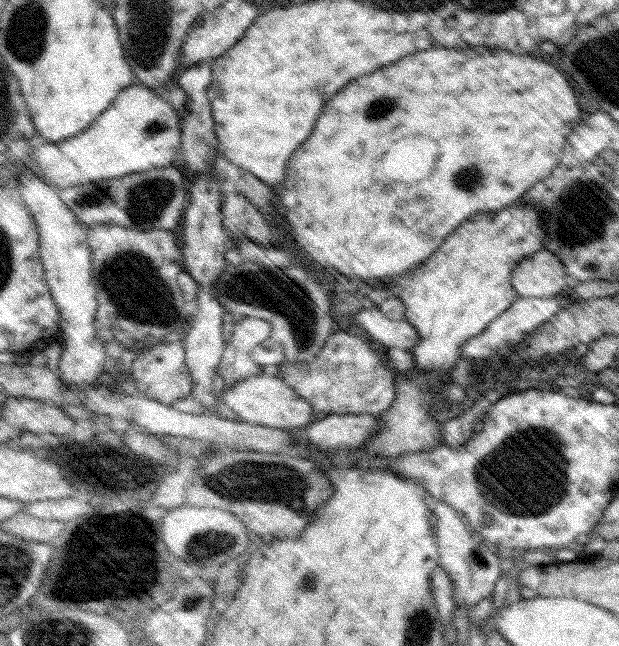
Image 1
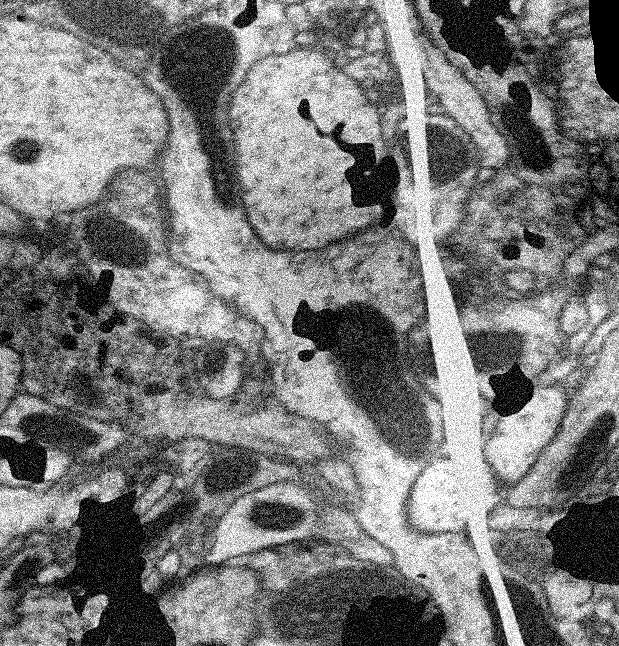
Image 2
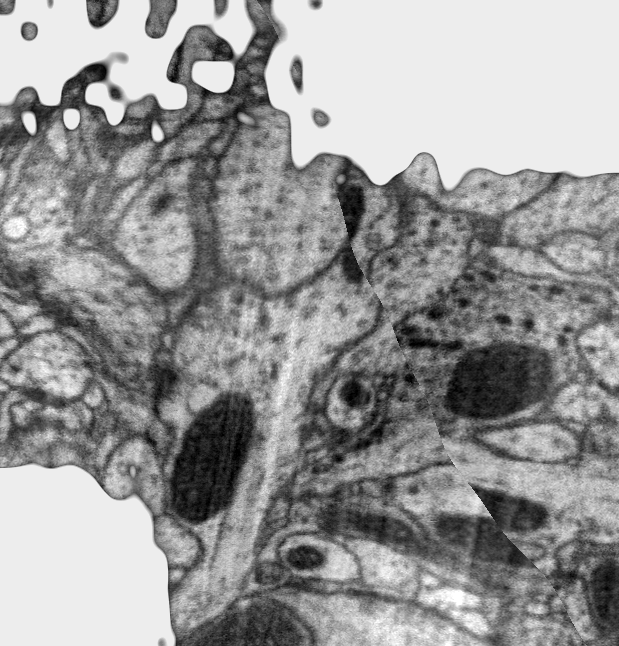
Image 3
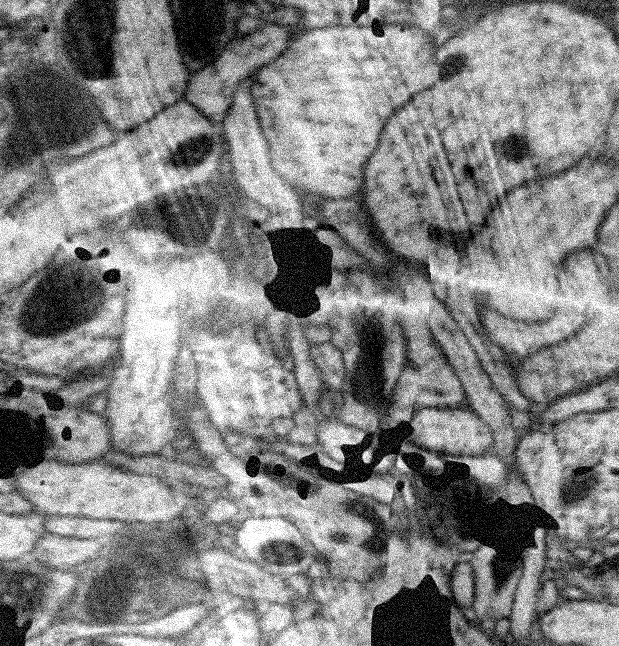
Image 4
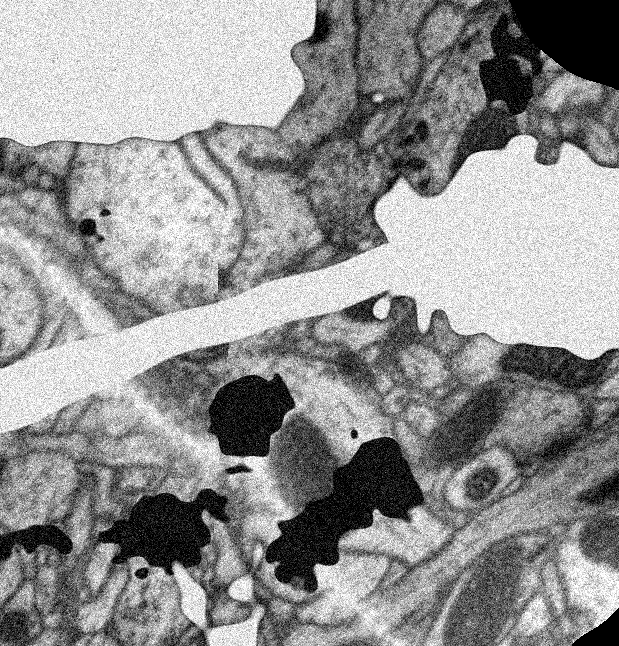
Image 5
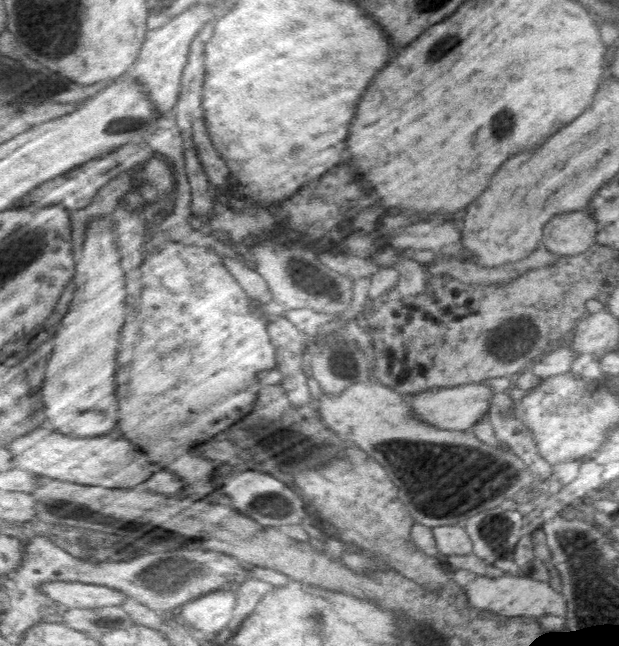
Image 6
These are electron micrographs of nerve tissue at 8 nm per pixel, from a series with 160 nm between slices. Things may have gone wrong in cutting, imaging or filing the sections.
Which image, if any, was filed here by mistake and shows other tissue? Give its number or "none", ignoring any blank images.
none

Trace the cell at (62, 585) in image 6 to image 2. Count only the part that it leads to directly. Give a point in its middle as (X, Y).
(563, 591)

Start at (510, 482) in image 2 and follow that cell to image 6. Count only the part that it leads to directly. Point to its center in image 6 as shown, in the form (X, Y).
(77, 388)

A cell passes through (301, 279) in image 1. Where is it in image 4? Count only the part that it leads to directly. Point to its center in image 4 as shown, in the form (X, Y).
(369, 330)

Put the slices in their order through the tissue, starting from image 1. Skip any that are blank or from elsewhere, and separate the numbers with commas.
1, 4, 6, 5, 3, 2

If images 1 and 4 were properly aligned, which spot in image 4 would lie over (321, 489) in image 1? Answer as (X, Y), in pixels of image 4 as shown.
(376, 521)

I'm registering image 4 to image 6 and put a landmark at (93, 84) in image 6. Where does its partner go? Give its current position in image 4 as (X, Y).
(130, 116)

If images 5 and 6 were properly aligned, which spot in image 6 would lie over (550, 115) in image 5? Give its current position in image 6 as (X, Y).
(561, 374)

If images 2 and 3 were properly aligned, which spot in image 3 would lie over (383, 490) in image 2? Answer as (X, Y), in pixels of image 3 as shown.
(230, 541)

